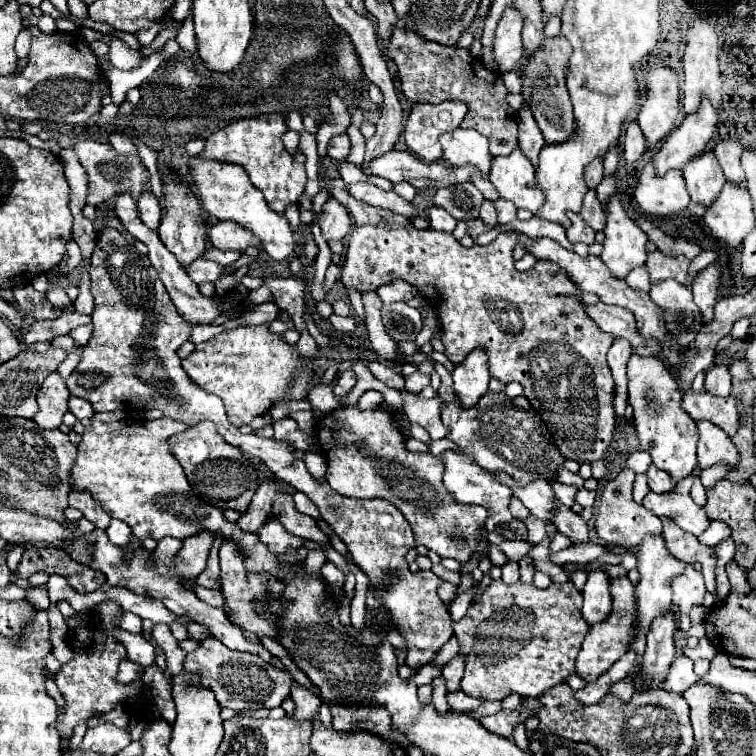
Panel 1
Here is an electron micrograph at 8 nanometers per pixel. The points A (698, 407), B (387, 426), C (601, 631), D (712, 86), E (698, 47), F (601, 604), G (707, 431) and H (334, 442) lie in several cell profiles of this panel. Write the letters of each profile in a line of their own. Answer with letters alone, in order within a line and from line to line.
A
B H
C
D E
F
G

